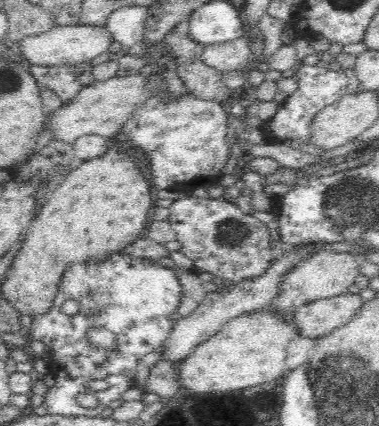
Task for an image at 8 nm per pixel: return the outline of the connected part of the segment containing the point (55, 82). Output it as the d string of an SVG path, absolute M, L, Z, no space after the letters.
M80 62L74 66L29 66L32 76L41 86L54 90L63 104L68 104L80 90L83 84L78 82L77 75L92 71L91 62Z

